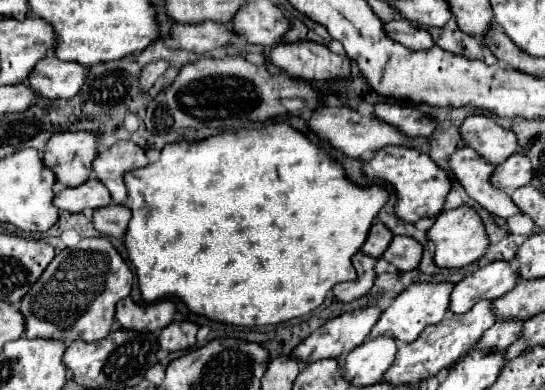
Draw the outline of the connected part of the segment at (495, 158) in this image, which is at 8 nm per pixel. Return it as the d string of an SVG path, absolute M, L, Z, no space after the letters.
M472 114L460 126L460 136L464 144L474 148L486 162L498 166L516 150L516 136L496 124L492 116Z

